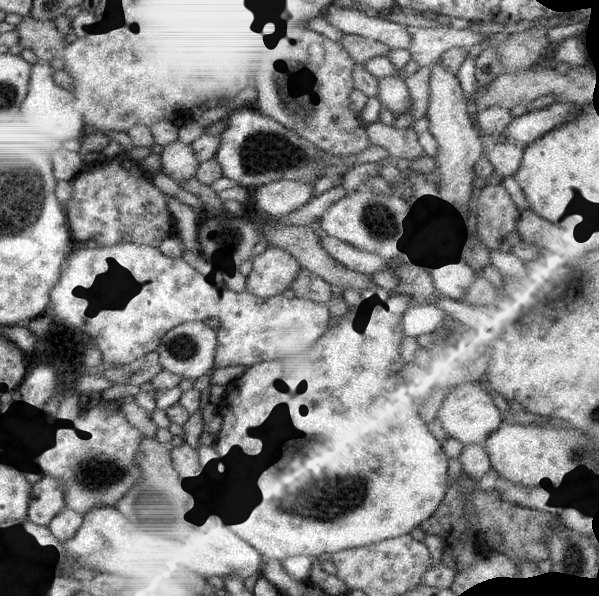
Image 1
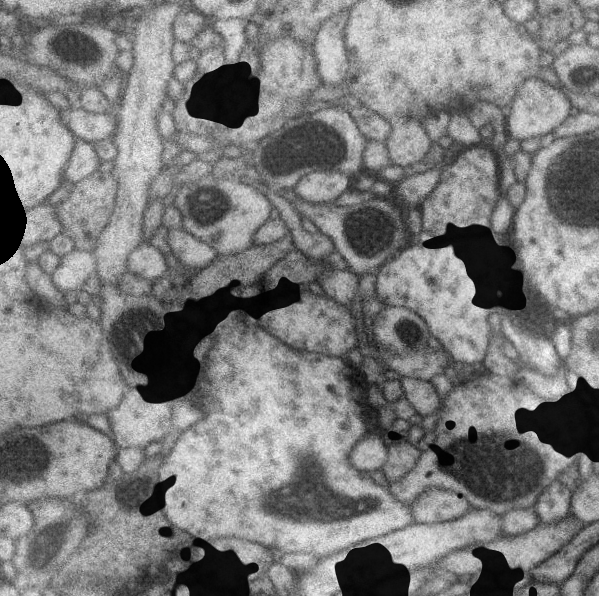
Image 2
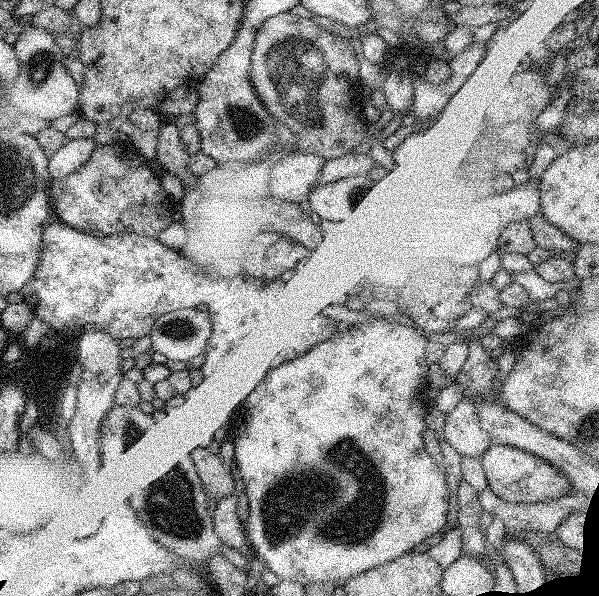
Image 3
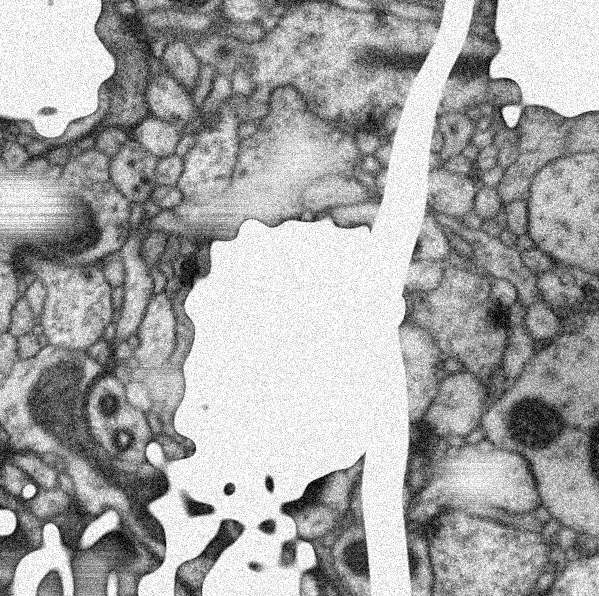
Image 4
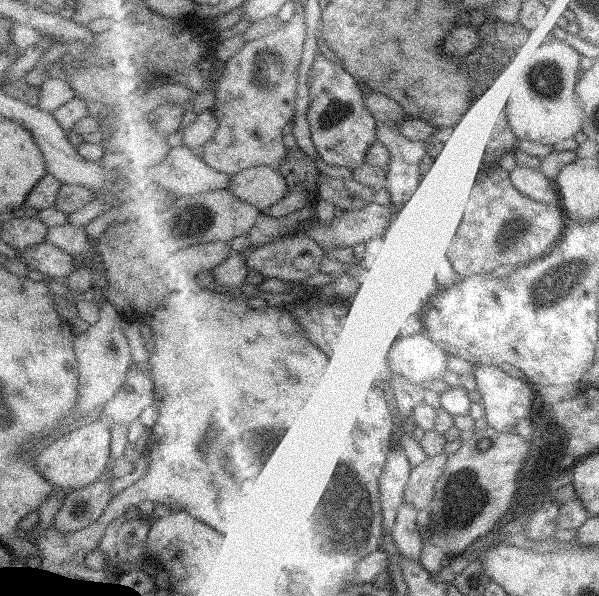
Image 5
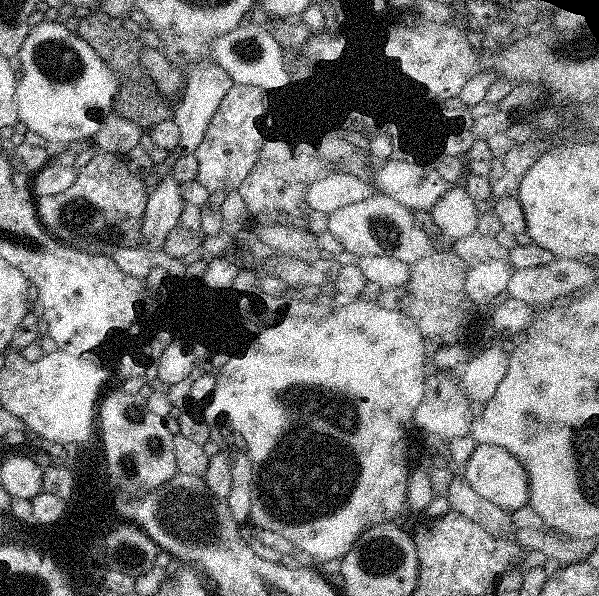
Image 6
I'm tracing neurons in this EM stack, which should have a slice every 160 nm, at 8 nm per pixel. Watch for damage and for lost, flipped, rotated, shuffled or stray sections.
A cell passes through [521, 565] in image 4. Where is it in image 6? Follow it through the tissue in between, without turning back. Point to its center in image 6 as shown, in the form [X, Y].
[458, 559]

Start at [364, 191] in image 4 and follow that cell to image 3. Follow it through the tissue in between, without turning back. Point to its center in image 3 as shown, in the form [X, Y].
[291, 178]

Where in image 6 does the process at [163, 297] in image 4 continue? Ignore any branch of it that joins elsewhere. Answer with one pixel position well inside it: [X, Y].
[177, 361]

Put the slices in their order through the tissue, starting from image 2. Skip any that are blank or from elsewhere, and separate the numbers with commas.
2, 1, 3, 5, 6, 4

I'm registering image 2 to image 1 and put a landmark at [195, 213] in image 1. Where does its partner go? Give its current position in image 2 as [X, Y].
[395, 206]

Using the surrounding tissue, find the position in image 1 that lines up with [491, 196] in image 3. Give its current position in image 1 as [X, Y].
[465, 187]

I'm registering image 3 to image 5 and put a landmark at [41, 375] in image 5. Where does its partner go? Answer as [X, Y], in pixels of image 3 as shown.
[548, 394]

